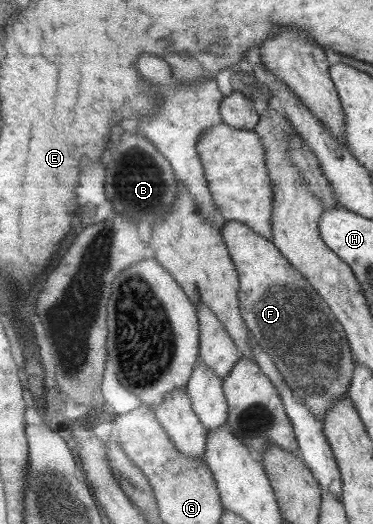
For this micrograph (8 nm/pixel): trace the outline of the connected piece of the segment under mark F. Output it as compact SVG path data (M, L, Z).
M225 221L226 225L221 229L222 239L225 241L228 253L230 254L231 260L238 271L239 281L240 281L240 295L239 297L239 307L241 308L241 315L249 328L251 333L251 348L253 348L254 360L257 363L260 370L265 373L269 380L275 384L275 388L281 396L281 401L284 405L284 410L287 416L293 424L293 431L295 432L295 437L299 446L299 456L305 461L305 465L309 467L311 473L317 479L317 483L321 485L321 489L324 491L329 491L333 493L336 499L342 503L341 493L343 493L342 477L337 461L335 461L335 455L327 438L324 434L323 417L325 413L333 407L333 403L337 403L337 397L347 397L347 391L351 383L351 377L353 377L353 371L356 369L356 363L354 362L354 355L350 350L350 343L347 339L344 327L337 321L337 318L333 315L330 307L327 305L321 296L319 296L315 289L310 285L309 281L302 276L301 272L293 268L293 265L289 264L289 261L279 252L279 249L273 245L271 241L265 240L265 237L260 237L256 231L251 230L247 225L239 221Z

